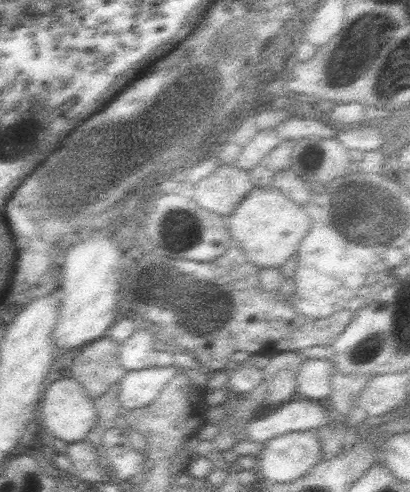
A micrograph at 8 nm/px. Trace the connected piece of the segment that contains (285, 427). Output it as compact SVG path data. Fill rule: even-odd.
M295 397L266 416L258 416L246 430L244 437L264 446L270 440L290 432L321 430L337 415L320 401Z

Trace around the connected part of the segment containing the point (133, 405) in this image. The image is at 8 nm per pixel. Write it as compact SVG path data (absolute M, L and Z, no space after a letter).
M174 366L170 368L146 368L130 372L120 384L120 402L128 410L150 406L174 376Z

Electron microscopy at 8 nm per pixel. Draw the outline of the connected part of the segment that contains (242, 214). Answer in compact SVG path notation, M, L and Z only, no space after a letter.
M272 186L252 190L248 198L230 216L232 236L240 240L248 260L258 264L260 268L282 266L300 248L304 236L310 232L310 226L312 226L312 220L308 212L300 204L286 200Z

